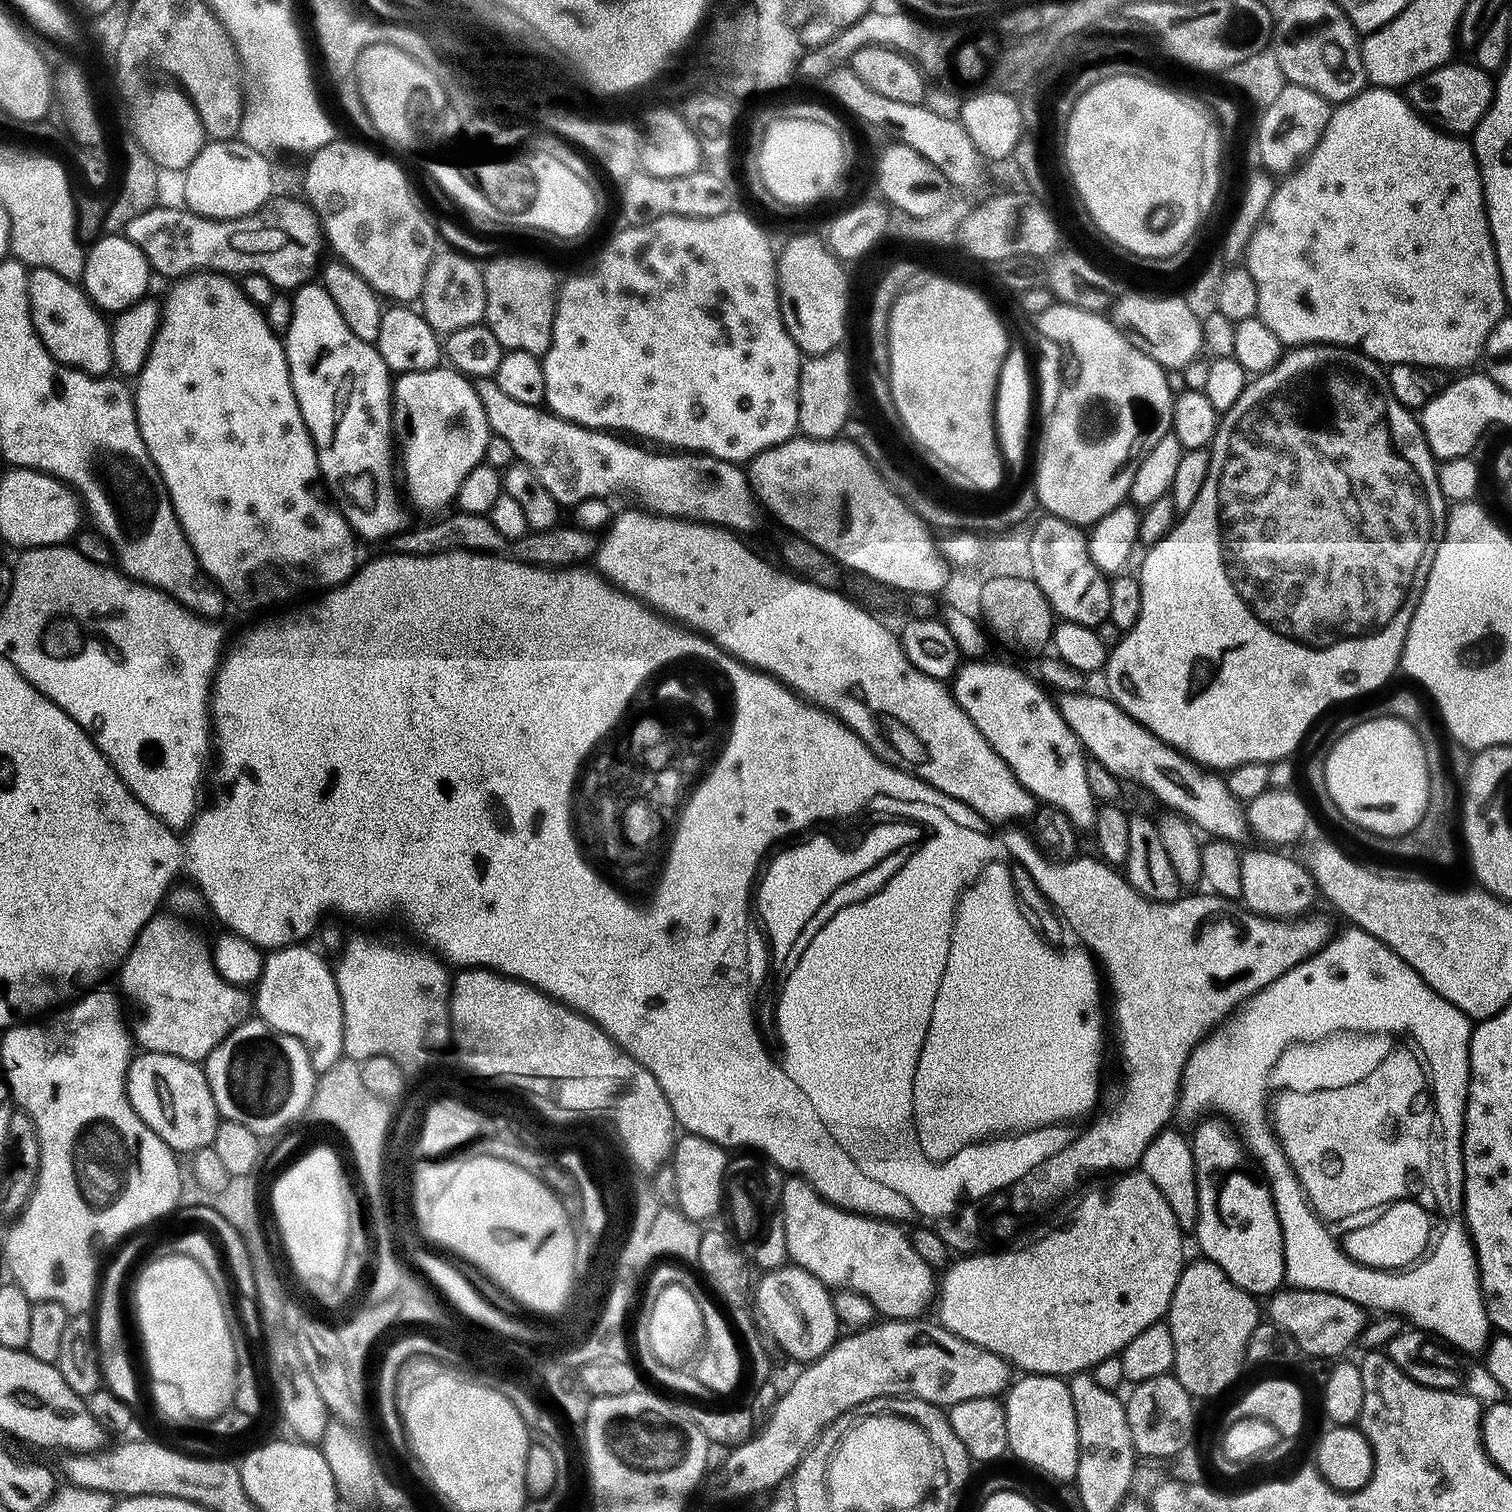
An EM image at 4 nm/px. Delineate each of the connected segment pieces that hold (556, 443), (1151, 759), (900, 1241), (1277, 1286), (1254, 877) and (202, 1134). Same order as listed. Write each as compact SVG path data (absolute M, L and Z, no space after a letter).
M494 378L477 379L475 385L478 402L482 402L482 410L486 410L486 422L491 435L506 438L506 443L514 449L516 460L530 466L530 470L538 474L538 482L542 482L542 486L546 486L546 490L550 490L552 497L562 506L575 506L578 502L595 496L608 498L618 495L619 492L629 492L641 500L639 503L647 511L655 512L658 516L674 516L678 520L714 524L736 534L752 532L760 524L761 505L748 483L747 471L739 463L698 452L653 450L620 434L599 428L583 428L580 424L554 415L547 407L509 398Z
M1088 690L1061 691L1058 707L1070 730L1074 730L1083 744L1085 753L1093 761L1096 759L1106 771L1141 784L1165 804L1165 809L1179 813L1201 833L1209 832L1209 837L1241 842L1250 836L1248 817L1241 801L1232 797L1227 783L1216 777L1219 775L1200 767L1177 748L1162 742L1146 726L1130 718L1130 714L1121 710L1107 695L1091 696Z
M795 1174L785 1179L778 1205L785 1226L787 1259L795 1267L805 1268L830 1290L848 1289L864 1295L881 1317L890 1320L914 1320L923 1317L931 1304L933 1307L938 1296L937 1273L914 1250L909 1233L899 1223L878 1220L875 1216L861 1216L859 1212L847 1212L845 1208L823 1200L812 1184Z
M1212 1116L1199 1121L1198 1128L1192 1133L1192 1153L1194 1170L1198 1186L1198 1222L1194 1229L1196 1244L1200 1247L1199 1255L1214 1262L1242 1290L1257 1298L1267 1298L1273 1292L1279 1292L1285 1283L1284 1274L1284 1239L1282 1226L1278 1222L1276 1203L1264 1183L1255 1163L1250 1162L1239 1137L1231 1127L1219 1117Z
M1268 846L1252 848L1241 855L1242 894L1245 908L1260 916L1273 916L1275 920L1291 920L1313 911L1312 903L1318 900L1316 880L1303 863L1283 856L1283 851Z
M141 1051L127 1070L128 1101L132 1109L177 1154L191 1154L211 1145L221 1115L210 1094L203 1067L170 1054Z

